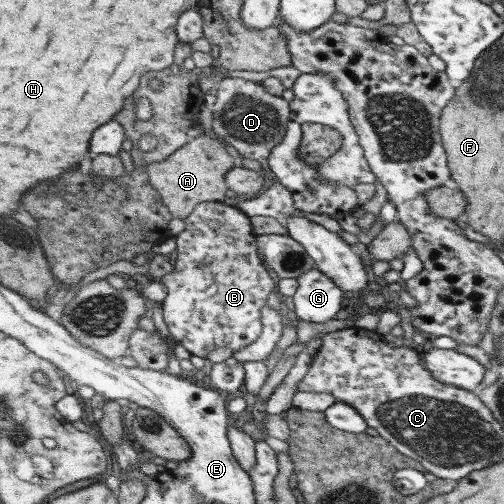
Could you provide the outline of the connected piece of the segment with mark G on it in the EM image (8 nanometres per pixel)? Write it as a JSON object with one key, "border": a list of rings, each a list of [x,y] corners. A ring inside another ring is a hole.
{"border":[[[311,267],[298,278],[299,288],[293,296],[295,312],[298,319],[307,322],[327,322],[329,318],[333,318],[333,314],[341,308],[341,298],[345,298],[345,294],[341,294],[339,286],[331,281],[331,278],[323,274],[319,269]]]}

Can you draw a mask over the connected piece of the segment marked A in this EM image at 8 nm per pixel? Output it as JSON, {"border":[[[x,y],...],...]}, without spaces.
{"border":[[[210,133],[190,140],[167,161],[149,163],[146,169],[149,183],[161,194],[167,210],[179,219],[187,218],[202,202],[222,202],[227,198],[229,185],[226,174],[235,167],[224,141]]]}

